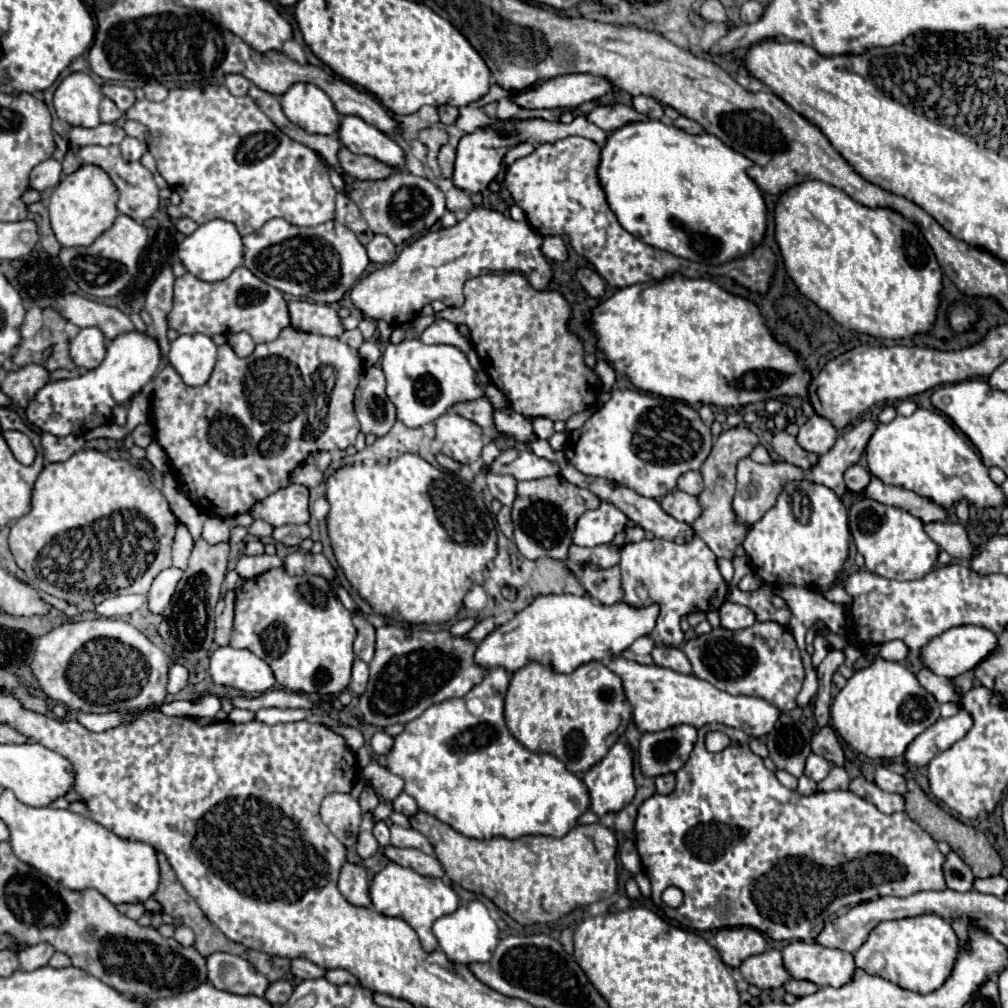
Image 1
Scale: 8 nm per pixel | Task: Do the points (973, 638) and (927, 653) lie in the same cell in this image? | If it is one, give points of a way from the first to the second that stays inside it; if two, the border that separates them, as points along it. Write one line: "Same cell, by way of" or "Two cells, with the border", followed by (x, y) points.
Same cell, by way of (964, 634), (963, 647)

